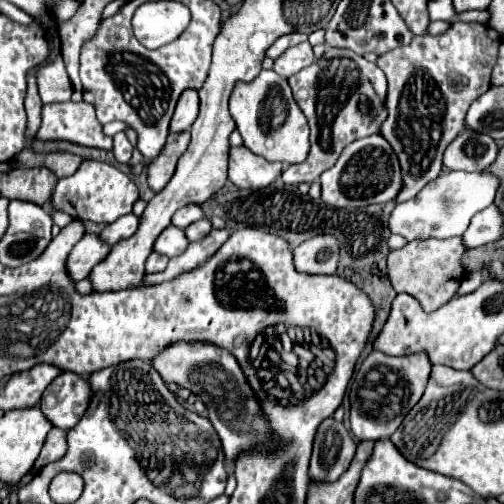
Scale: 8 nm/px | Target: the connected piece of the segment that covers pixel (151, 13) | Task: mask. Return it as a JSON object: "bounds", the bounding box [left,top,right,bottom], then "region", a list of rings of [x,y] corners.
{"bounds":[134,1,190,49],"region":[[[148,1],[134,13],[134,37],[150,49],[168,45],[190,23],[190,11],[178,1]]]}

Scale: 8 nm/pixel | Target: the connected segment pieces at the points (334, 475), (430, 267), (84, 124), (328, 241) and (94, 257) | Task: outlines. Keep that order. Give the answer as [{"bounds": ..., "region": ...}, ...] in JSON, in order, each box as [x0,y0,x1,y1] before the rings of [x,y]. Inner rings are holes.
[{"bounds":[310,417,356,483],"region":[[[328,417],[316,433],[310,461],[310,479],[314,483],[336,481],[348,469],[354,453],[356,441],[350,437],[346,427]]]},{"bounds":[388,237,466,313],"region":[[[460,237],[442,239],[442,241],[428,239],[428,241],[406,243],[402,249],[388,253],[388,279],[396,293],[412,295],[414,299],[420,301],[422,309],[428,313],[436,311],[456,295],[462,279],[466,277],[460,265],[462,253],[464,253],[464,245]]]},{"bounds":[36,103,112,151],"region":[[[52,103],[42,107],[42,123],[36,141],[70,141],[84,147],[112,151],[112,137],[104,135],[90,103]]]},{"bounds":[294,237,338,275],"region":[[[312,237],[294,249],[294,267],[310,275],[334,275],[338,267],[338,241],[334,237]]]},{"bounds":[66,235,110,281],"region":[[[84,235],[78,245],[70,251],[66,259],[66,271],[72,281],[86,279],[96,263],[100,263],[108,255],[110,247],[104,245],[98,235]]]}]

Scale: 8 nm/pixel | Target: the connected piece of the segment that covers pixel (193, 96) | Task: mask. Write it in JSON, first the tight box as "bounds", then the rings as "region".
{"bounds":[170,89,200,133],"region":[[[188,89],[180,95],[174,117],[170,121],[170,133],[182,133],[192,127],[192,123],[198,117],[198,103],[200,103],[198,91],[194,91],[194,89]]]}

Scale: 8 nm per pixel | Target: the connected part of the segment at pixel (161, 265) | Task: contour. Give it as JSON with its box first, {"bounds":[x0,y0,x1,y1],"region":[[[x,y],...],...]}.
{"bounds":[146,253,168,275],"region":[[[152,253],[150,257],[148,257],[148,261],[146,261],[146,275],[150,275],[150,273],[160,273],[160,271],[164,271],[166,269],[166,265],[168,265],[168,257],[164,257],[164,255],[158,255],[158,253]]]}

